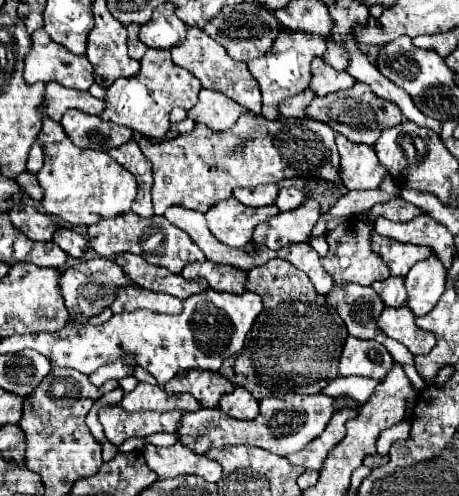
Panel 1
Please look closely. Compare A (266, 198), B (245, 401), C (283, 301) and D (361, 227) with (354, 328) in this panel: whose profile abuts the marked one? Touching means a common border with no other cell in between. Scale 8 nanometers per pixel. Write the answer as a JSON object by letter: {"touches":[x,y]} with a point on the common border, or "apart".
{"A":"apart","B":"apart","C":{"touches":[337,314]},"D":{"touches":[353,282]}}

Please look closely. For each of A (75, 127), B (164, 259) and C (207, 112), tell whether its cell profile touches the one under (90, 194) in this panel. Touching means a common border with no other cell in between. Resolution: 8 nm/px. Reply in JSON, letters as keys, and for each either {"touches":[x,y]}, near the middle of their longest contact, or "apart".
{"A":{"touches":[85,147]},"B":{"touches":[101,221]},"C":"apart"}

